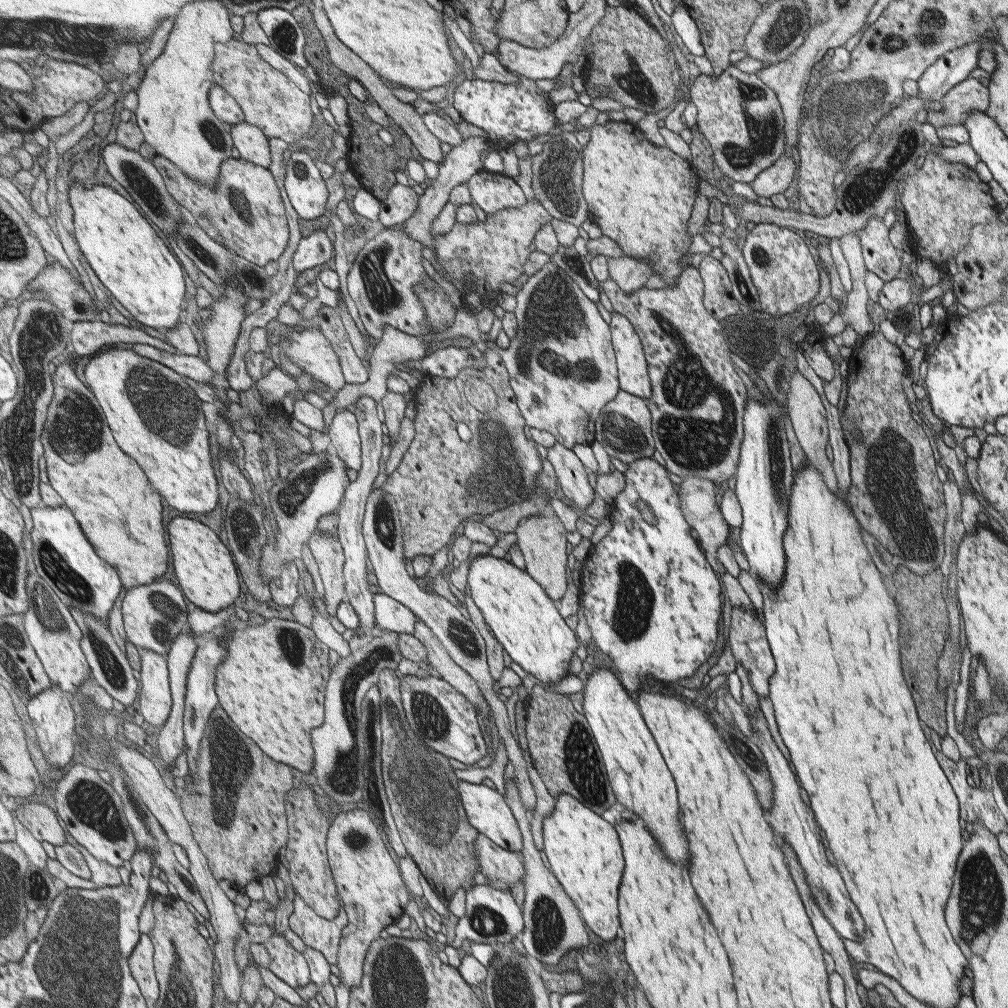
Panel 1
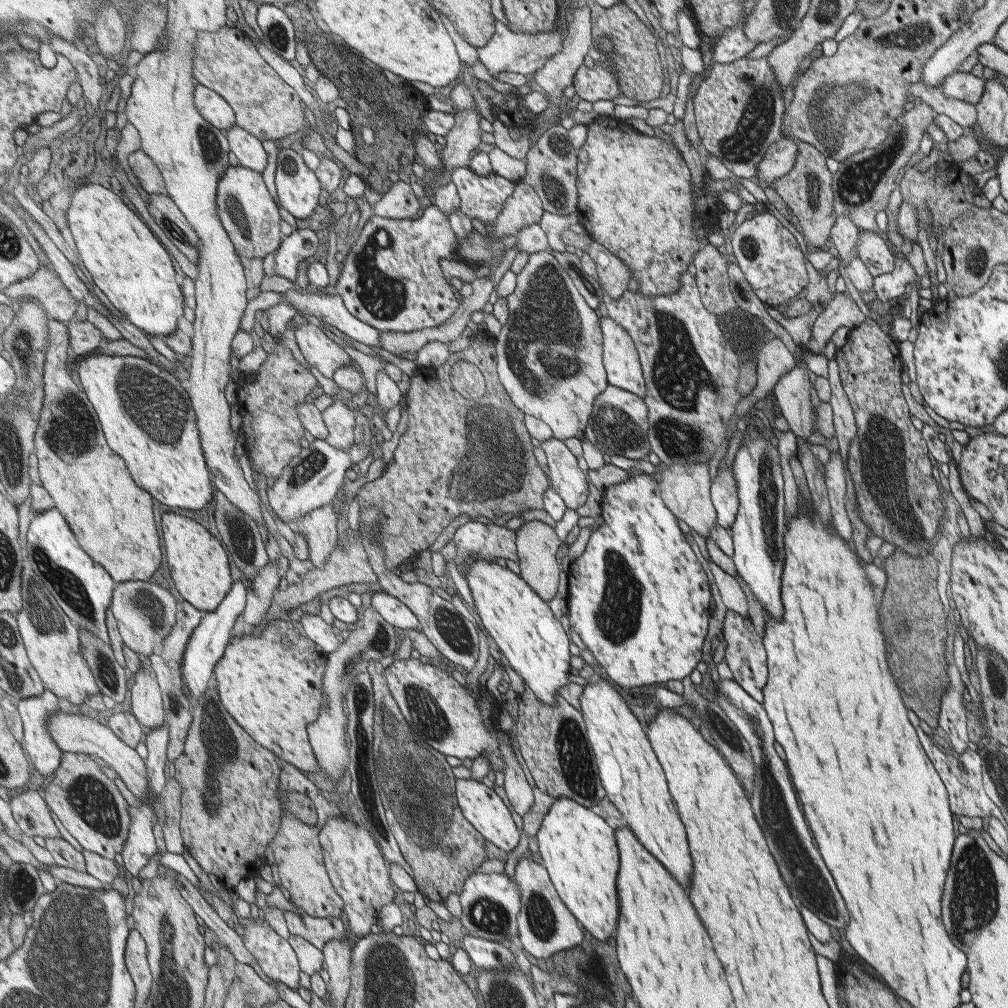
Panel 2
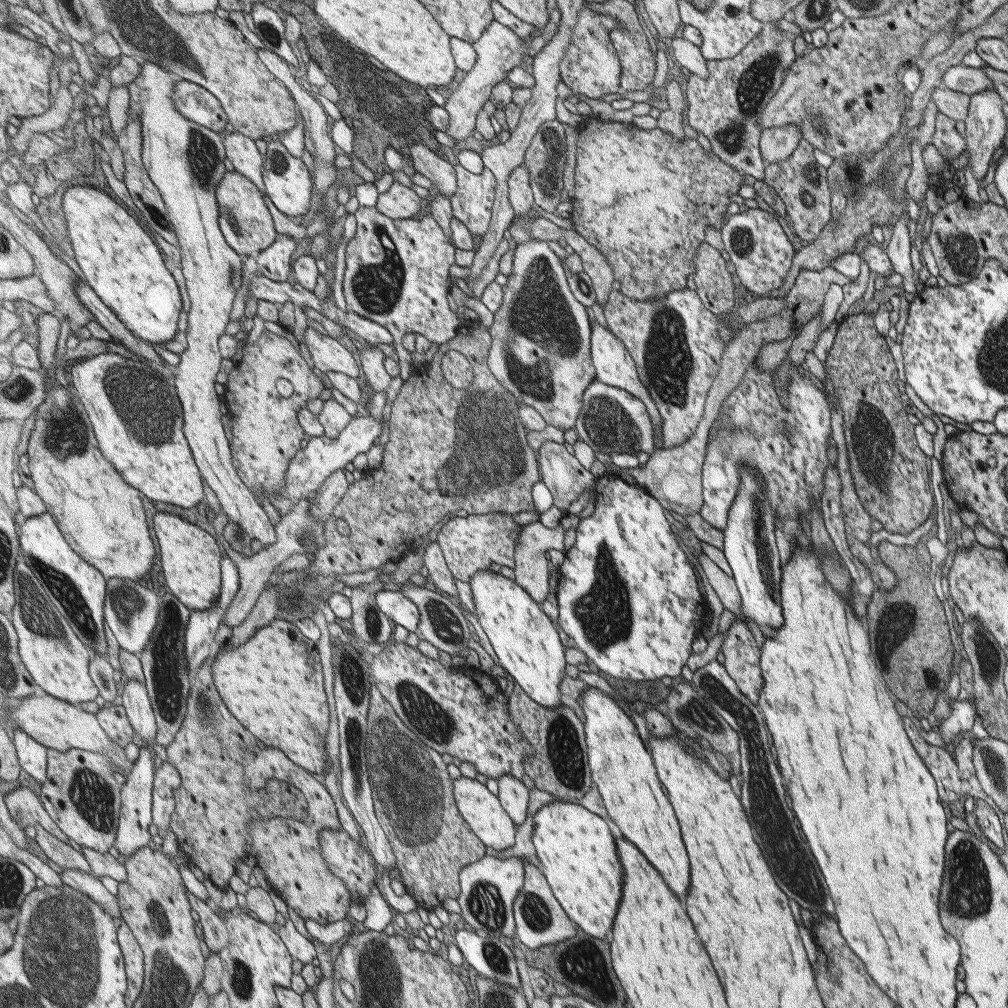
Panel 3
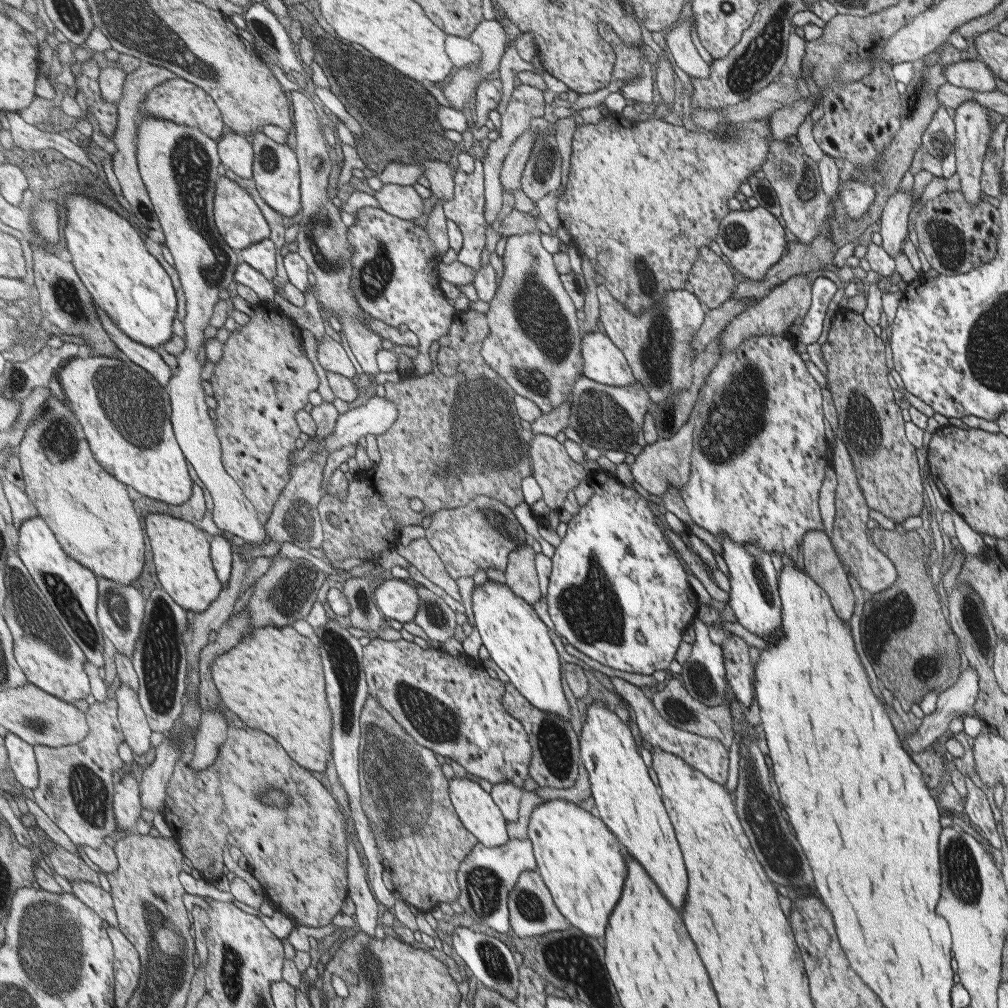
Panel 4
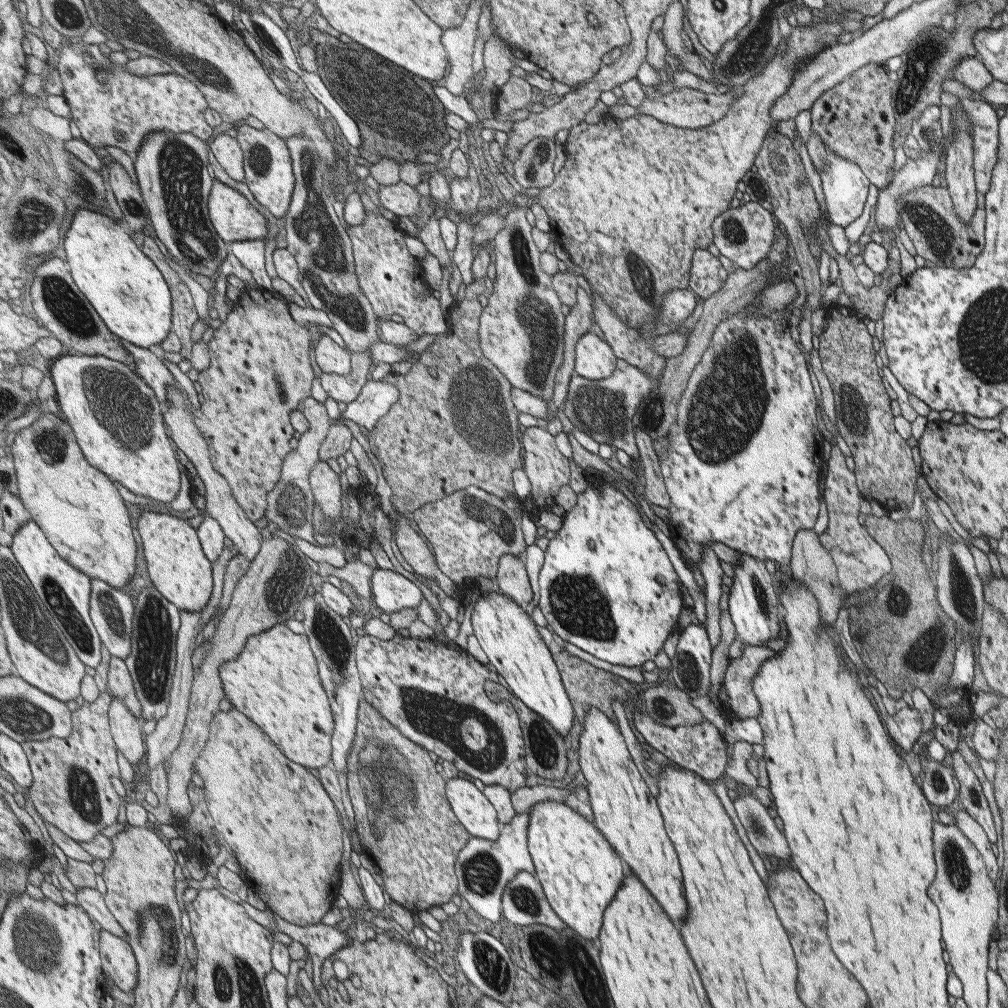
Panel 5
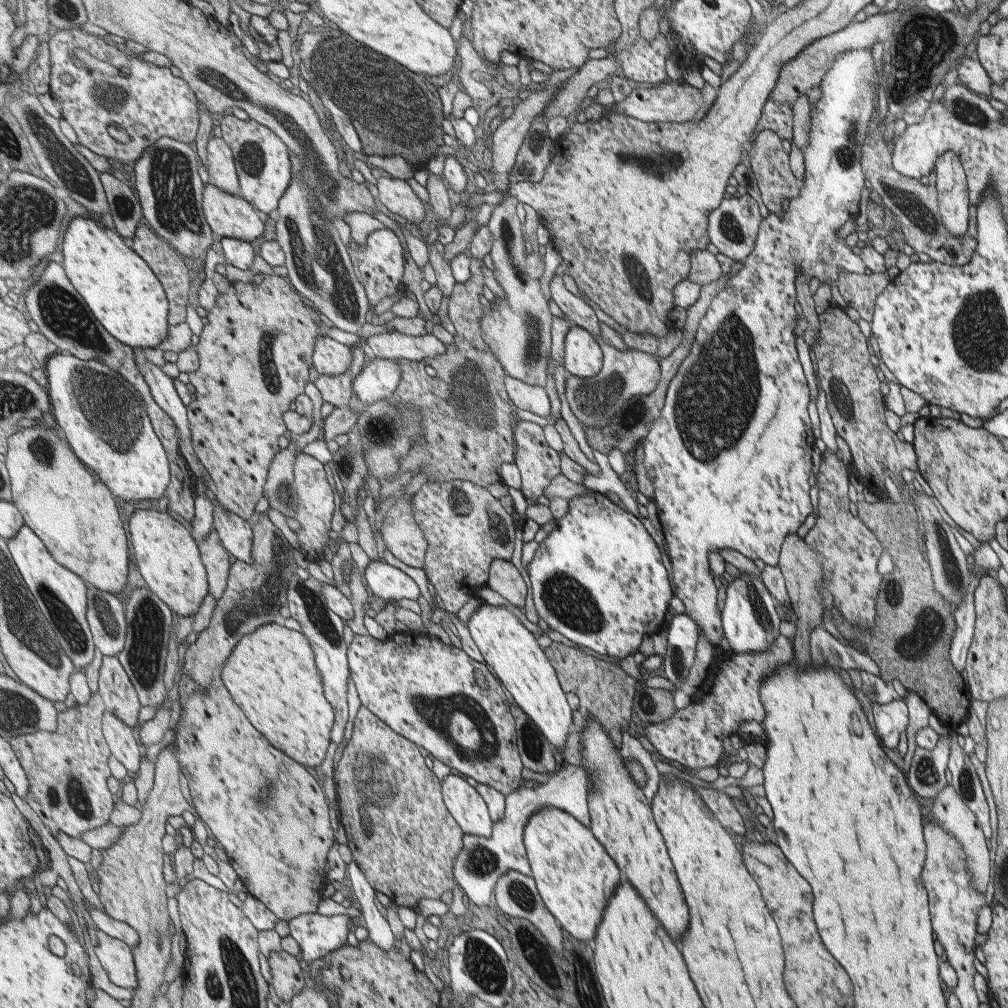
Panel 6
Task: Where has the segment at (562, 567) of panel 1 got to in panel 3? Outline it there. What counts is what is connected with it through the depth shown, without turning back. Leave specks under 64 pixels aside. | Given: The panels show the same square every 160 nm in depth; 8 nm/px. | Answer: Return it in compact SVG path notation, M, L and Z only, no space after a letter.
M540 521L523 527L516 546L515 580L525 587L536 601L545 602L549 596L549 550L563 552L563 533L561 526L555 529L543 526Z

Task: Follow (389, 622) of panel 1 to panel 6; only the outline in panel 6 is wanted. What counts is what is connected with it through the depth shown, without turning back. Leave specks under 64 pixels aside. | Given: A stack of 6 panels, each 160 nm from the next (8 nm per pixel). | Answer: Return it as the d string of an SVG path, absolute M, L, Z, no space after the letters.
M371 561L364 572L366 584L371 592L385 602L389 600L419 600L421 590L417 582L403 570L381 561Z

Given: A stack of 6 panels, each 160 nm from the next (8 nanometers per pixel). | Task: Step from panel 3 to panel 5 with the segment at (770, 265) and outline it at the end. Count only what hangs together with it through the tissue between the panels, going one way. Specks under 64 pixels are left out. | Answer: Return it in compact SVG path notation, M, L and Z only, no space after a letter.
M747 202L743 206L731 207L714 219L714 243L721 256L725 256L743 270L753 268L767 257L773 242L775 224L767 210L757 202Z

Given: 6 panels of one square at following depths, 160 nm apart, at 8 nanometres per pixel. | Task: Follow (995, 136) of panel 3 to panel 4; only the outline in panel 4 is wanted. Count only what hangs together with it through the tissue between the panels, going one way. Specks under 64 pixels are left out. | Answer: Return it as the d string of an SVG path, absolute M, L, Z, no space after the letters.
M974 100L962 102L954 111L955 114L952 119L955 135L954 173L959 176L958 184L961 186L960 191L965 201L970 204L977 204L977 202L983 199L980 189L980 176L982 173L984 154L988 149L987 143L989 142L992 131L989 123L989 114L986 108L983 108L983 106Z

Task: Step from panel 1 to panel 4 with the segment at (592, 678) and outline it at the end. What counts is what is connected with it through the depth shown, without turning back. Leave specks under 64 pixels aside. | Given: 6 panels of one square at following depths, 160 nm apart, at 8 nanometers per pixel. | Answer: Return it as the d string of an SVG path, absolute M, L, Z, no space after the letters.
M598 701L586 706L585 722L579 732L583 766L586 766L595 814L619 839L625 852L629 853L646 870L646 874L679 906L683 908L687 876L677 848L672 824L666 813L655 784L647 776L647 768L637 754L633 738L625 722L613 712L598 705Z

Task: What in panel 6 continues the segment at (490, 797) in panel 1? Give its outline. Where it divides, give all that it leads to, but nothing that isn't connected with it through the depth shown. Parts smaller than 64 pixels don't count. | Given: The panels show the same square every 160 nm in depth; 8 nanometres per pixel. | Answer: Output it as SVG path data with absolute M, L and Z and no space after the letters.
M447 775L442 789L450 813L467 836L491 837L495 820L483 795L461 776Z

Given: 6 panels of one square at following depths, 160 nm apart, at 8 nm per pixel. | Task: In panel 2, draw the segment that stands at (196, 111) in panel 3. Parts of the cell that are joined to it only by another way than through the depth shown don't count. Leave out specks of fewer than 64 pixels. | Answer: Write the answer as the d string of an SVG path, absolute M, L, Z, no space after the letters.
M201 83L196 86L196 105L202 115L217 128L228 130L237 124L236 112L230 102Z

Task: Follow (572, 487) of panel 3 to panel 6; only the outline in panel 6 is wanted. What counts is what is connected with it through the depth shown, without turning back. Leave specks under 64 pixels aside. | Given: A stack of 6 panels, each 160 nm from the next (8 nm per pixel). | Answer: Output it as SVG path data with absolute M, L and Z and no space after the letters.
M516 421L514 434L518 446L515 464L519 468L523 479L521 491L528 502L537 503L537 498L543 496L545 490L551 486L551 482L559 474L562 474L561 453L549 446L543 428L539 424L535 424L535 422Z

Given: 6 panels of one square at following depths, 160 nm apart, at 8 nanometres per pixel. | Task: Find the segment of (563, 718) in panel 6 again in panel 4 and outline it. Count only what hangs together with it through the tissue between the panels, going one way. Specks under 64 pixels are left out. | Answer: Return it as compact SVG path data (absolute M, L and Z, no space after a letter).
M487 580L473 590L472 606L476 628L490 658L507 672L511 682L541 710L569 718L569 706L561 684L561 658L551 640L551 630L530 602L505 583Z

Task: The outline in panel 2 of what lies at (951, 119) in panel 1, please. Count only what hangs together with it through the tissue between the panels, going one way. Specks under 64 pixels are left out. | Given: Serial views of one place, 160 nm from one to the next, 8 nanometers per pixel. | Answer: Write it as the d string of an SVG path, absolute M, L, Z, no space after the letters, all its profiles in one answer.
M955 71L946 76L939 87L945 96L975 105L983 92L984 81L982 77L975 77L969 72Z

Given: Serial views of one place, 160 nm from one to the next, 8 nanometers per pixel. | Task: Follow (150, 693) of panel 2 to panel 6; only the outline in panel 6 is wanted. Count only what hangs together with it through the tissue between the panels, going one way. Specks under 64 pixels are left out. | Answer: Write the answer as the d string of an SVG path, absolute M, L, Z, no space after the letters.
M107 710L104 714L103 730L113 756L127 768L130 777L137 774L143 756L133 727L124 723L114 712Z

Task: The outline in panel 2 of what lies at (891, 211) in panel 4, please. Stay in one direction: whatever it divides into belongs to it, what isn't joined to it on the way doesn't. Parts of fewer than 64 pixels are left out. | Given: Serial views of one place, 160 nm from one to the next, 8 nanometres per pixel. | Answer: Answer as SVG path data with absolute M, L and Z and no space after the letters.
M900 252L894 257L894 267L891 272L873 278L872 291L876 294L877 301L882 301L883 305L887 304L887 300L901 296L905 292L905 286L911 282L915 282L919 288L918 276Z

